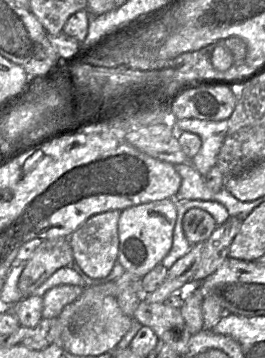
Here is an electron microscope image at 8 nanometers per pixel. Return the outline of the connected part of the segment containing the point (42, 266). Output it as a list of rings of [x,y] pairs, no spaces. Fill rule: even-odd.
[[[69,237],[43,240],[26,262],[19,279],[23,298],[31,296],[55,271],[74,263]]]

